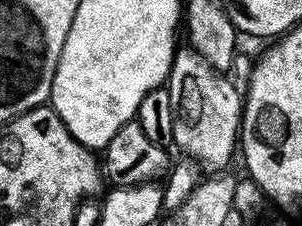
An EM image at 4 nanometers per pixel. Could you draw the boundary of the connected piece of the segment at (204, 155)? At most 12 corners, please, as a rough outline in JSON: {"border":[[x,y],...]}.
{"border":[[190,46],[165,85],[173,144],[214,174],[236,155],[243,96]]}

